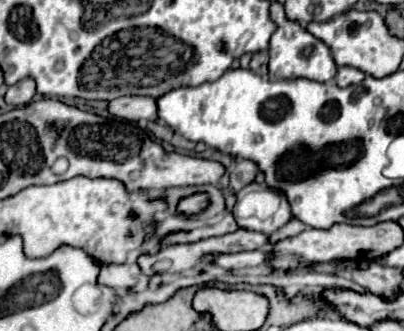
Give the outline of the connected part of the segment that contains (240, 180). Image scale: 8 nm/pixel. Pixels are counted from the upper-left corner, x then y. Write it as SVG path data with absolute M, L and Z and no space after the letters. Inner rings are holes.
M237 159L233 169L231 169L231 175L229 175L229 187L237 193L239 189L243 189L245 185L249 185L257 175L257 169L255 169L255 163L251 161L243 161L243 159Z

